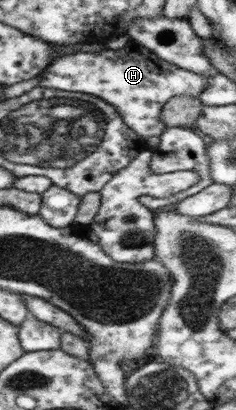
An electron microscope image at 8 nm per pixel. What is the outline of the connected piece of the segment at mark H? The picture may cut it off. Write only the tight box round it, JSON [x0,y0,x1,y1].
[38,41,208,142]

